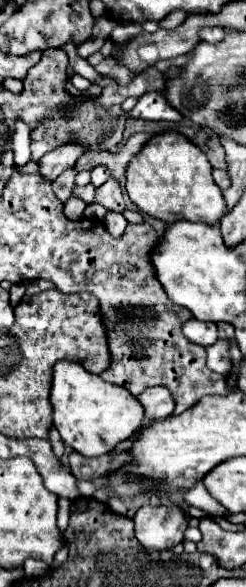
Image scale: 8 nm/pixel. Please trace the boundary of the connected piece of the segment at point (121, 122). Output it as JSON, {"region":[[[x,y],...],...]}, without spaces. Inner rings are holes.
{"region":[[[85,102],[85,106],[81,106],[81,110],[77,110],[77,120],[73,118],[73,122],[65,122],[65,118],[57,120],[53,118],[53,122],[45,122],[45,126],[37,126],[31,130],[31,150],[33,150],[33,158],[41,158],[41,152],[43,148],[41,146],[47,146],[47,152],[51,152],[53,148],[65,144],[65,142],[81,142],[83,146],[91,148],[91,150],[97,150],[97,148],[113,148],[121,142],[123,138],[123,128],[125,128],[125,120],[127,120],[127,114],[121,112],[121,108],[117,108],[117,112],[111,112],[111,110],[103,110],[103,108],[95,108],[91,106],[91,102]]]}

